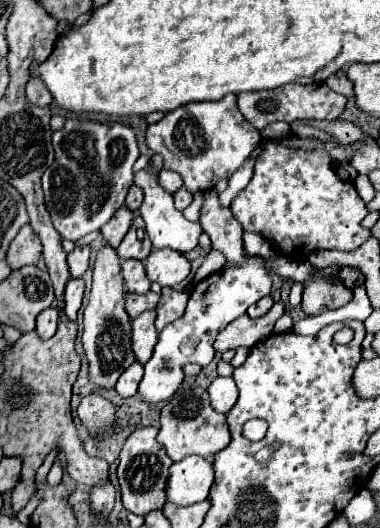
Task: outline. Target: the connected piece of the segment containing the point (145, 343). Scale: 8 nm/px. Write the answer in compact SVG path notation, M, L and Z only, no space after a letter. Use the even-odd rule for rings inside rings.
M147 310L131 322L131 350L135 354L135 362L139 364L151 358L151 350L157 342L157 330L153 322L155 322L155 310Z

